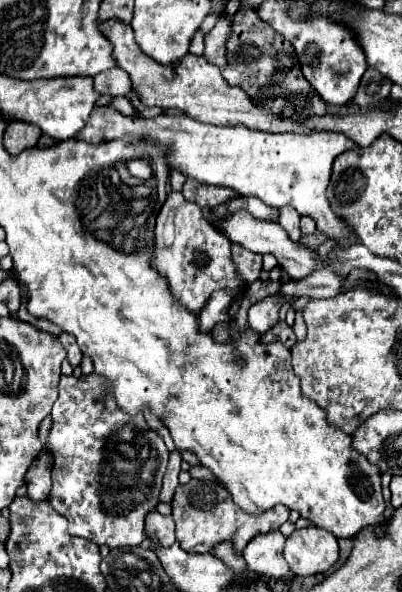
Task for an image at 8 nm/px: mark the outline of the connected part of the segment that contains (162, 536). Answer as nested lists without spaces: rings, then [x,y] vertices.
[[[151,511],[145,517],[145,535],[155,537],[161,547],[175,543],[175,523],[169,515],[161,515],[159,511]]]

